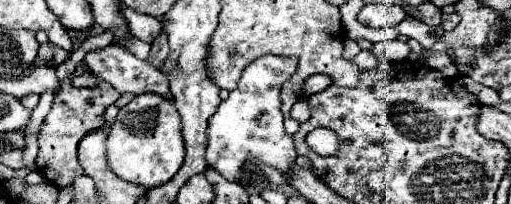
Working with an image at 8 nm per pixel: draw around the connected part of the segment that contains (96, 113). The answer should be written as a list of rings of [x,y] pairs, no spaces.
[[[101,82],[99,88],[73,88],[71,84],[63,84],[61,92],[55,94],[51,112],[47,114],[47,118],[41,124],[39,130],[39,156],[35,160],[37,170],[55,186],[67,186],[71,184],[71,180],[75,180],[77,176],[83,174],[83,168],[77,160],[77,144],[79,140],[95,130],[101,128],[105,124],[105,120],[101,118],[105,108],[109,104],[113,104],[121,94],[115,92],[115,88],[111,88],[107,82]]]

